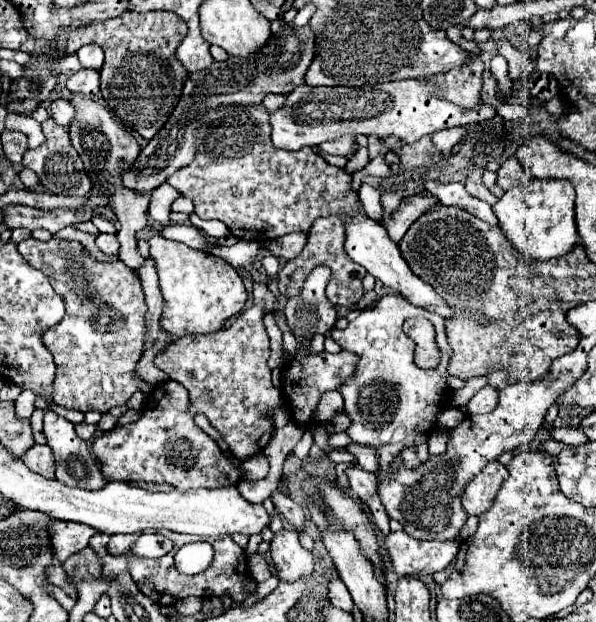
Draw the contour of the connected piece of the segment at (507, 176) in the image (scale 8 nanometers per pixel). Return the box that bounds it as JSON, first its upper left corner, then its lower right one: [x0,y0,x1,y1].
[497,156,531,190]

